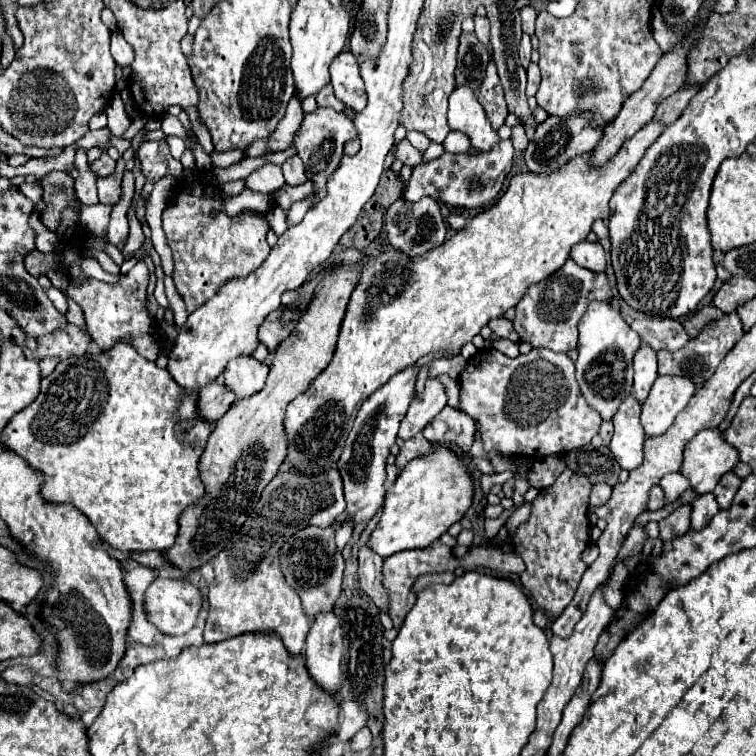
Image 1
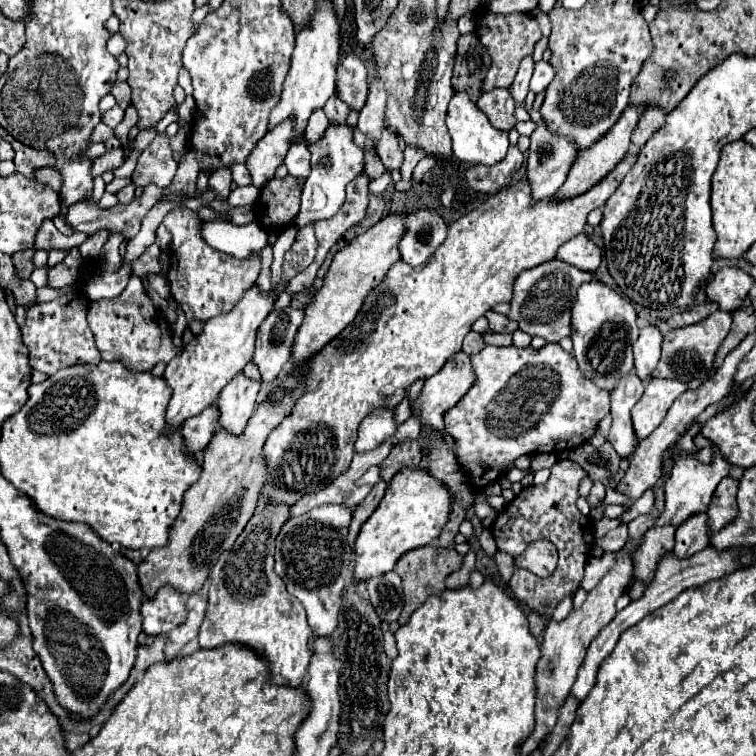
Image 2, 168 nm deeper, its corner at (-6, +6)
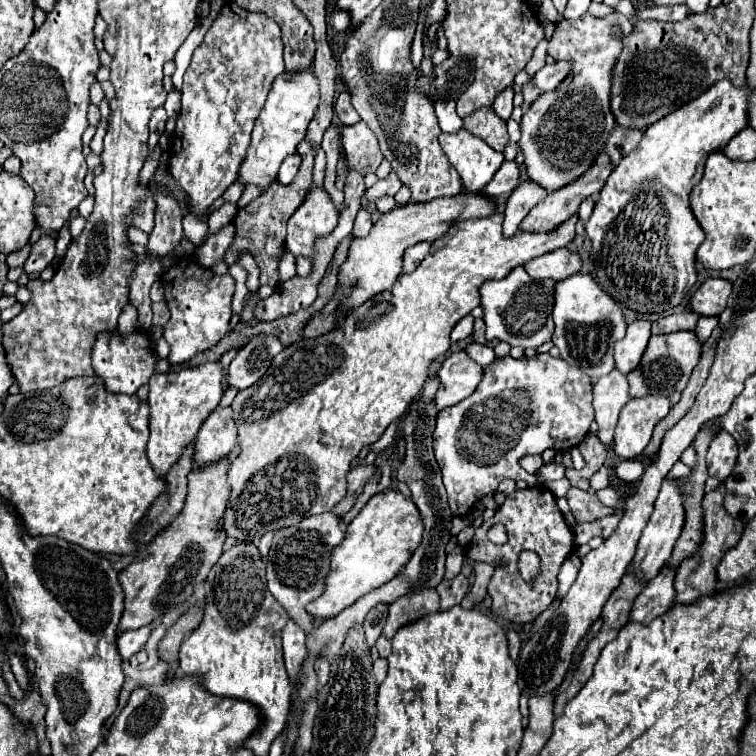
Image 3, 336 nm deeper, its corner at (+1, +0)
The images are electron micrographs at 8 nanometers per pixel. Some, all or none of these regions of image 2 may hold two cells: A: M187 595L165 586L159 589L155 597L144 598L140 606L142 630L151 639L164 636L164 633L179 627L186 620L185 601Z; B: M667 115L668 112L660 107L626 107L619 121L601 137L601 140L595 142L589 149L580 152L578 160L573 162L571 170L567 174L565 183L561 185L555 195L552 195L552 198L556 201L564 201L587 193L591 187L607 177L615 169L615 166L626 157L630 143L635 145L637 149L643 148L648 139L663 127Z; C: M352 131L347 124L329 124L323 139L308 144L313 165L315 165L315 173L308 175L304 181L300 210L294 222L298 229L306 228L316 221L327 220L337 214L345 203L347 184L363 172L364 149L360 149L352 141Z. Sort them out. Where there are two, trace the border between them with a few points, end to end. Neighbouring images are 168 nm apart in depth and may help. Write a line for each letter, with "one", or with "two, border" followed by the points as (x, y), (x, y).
A: one
B: two, border (646, 108), (630, 132), (630, 142)
C: one

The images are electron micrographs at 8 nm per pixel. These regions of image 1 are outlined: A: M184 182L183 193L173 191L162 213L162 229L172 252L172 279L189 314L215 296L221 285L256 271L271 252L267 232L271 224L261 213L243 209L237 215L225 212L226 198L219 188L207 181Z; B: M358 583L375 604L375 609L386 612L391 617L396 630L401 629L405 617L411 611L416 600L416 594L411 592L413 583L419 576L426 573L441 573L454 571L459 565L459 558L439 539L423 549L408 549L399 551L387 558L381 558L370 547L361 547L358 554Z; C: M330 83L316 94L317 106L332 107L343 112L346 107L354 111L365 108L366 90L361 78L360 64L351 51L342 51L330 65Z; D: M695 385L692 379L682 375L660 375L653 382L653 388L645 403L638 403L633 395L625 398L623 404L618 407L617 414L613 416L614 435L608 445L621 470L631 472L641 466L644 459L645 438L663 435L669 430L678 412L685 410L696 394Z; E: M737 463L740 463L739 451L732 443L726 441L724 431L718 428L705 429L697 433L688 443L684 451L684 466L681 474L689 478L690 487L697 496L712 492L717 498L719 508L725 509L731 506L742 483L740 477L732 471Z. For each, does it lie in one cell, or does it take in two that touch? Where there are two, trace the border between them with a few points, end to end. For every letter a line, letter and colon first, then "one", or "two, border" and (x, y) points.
A: one
B: two, border (384, 558), (381, 567), (381, 584), (387, 595), (386, 612)
C: two, border (330, 81), (334, 94), (345, 105)
D: two, border (642, 404), (639, 422), (647, 436)
E: two, border (731, 471), (728, 470), (719, 479), (712, 492)

